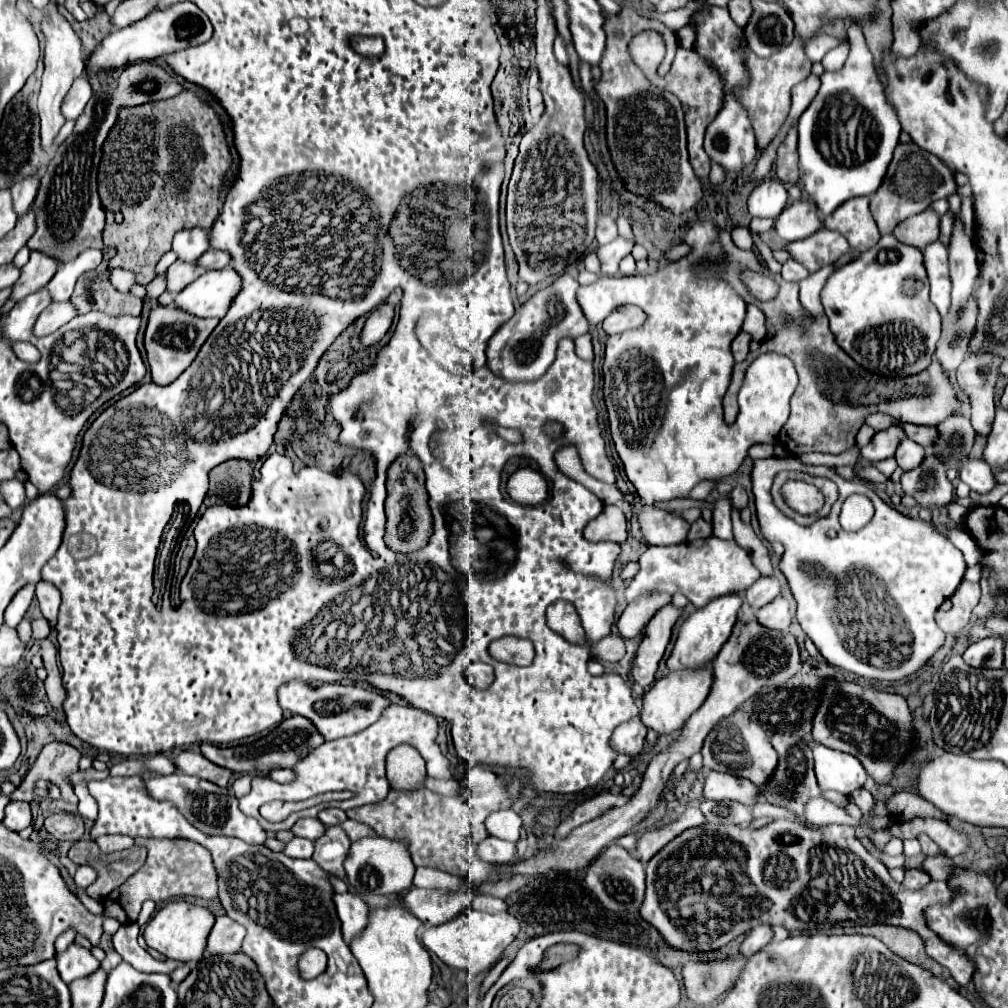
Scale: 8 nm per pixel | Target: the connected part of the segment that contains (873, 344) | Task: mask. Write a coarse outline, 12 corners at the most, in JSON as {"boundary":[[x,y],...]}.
{"boundary":[[892,234],[828,278],[836,344],[862,368],[930,366],[940,314],[922,252]]}

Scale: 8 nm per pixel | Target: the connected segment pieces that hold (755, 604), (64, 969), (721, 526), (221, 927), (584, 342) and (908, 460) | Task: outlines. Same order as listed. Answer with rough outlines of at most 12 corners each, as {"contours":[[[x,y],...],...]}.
{"contours":[[[774,576],[760,578],[746,592],[752,610],[780,594]],[[76,942],[56,954],[68,984],[92,974],[100,962]],[[718,498],[712,528],[718,538],[732,538],[730,500]],[[218,916],[208,936],[208,954],[236,954],[244,928]],[[590,334],[574,340],[582,360],[594,360]],[[908,440],[896,450],[904,472],[918,468],[926,456],[920,444]]]}

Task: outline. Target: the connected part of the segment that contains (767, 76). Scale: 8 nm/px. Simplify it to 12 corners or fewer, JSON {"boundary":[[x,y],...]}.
{"boundary":[[804,42],[772,58],[748,52],[750,86],[740,90],[760,148],[780,132],[790,90],[812,62]]}

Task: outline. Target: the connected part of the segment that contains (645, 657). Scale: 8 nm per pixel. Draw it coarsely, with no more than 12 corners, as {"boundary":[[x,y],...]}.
{"boundary":[[666,604],[646,624],[632,662],[642,688],[654,682],[684,608]]}

